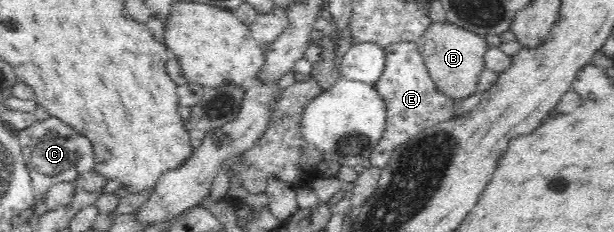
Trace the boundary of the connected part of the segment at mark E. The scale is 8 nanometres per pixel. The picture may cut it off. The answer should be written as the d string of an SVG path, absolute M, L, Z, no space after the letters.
M415 42L398 43L386 47L385 69L374 90L386 103L386 126L378 144L373 148L366 164L383 169L391 159L394 149L413 136L419 135L426 128L454 119L454 106L461 97L449 96L436 87L430 76L424 58Z

